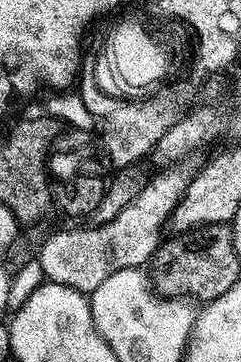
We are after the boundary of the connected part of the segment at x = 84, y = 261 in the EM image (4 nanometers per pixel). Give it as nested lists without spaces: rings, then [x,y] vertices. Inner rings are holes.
[[[185,167],[165,168],[169,169],[154,172],[138,197],[110,222],[90,224],[90,229],[61,229],[51,234],[41,245],[42,274],[48,280],[88,295],[107,275],[115,275],[115,271],[141,269],[161,244],[161,228],[172,218],[191,180],[190,171],[181,169]]]

